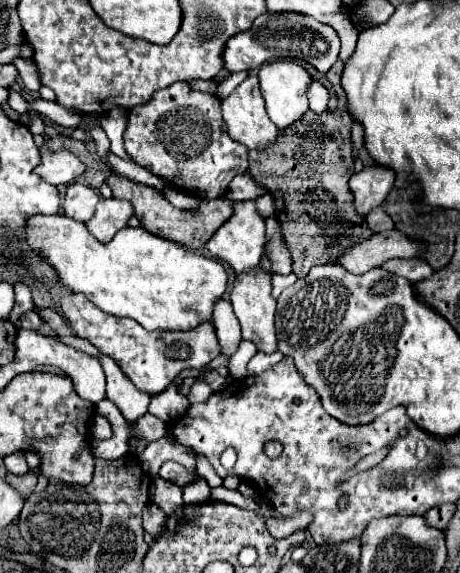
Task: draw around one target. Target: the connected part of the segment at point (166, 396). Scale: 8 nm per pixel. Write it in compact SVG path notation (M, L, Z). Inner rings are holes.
M171 385L165 391L161 391L159 395L151 397L147 411L151 415L155 415L157 419L161 419L163 423L171 423L171 419L179 419L179 415L183 415L183 411L187 411L187 407L189 407L187 397L177 391L177 385Z

